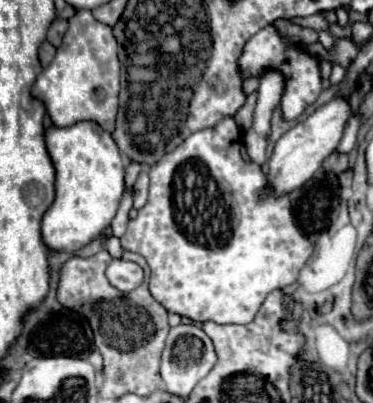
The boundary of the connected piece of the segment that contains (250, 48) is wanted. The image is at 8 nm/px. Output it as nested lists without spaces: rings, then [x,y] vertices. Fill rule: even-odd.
[[[266,25],[266,29],[260,29],[254,37],[250,37],[250,41],[246,41],[242,49],[242,57],[238,57],[238,73],[242,73],[242,79],[260,77],[264,71],[278,71],[284,77],[284,93],[280,99],[280,111],[284,121],[300,117],[306,107],[310,107],[322,93],[318,57],[310,57],[310,53],[306,53],[300,45],[290,43],[274,25]]]

